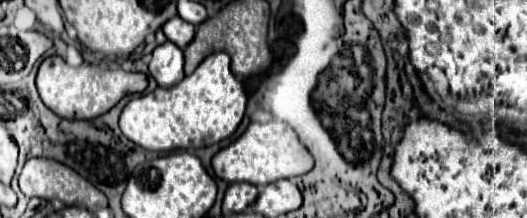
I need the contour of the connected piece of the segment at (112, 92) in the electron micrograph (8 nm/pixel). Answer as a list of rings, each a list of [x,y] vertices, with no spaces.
[[[52,55],[42,61],[36,77],[38,93],[48,109],[64,119],[94,119],[112,109],[122,97],[132,93],[142,93],[148,85],[144,73],[124,73],[122,69],[116,71],[102,71],[96,65],[80,65],[70,67],[62,57]]]

